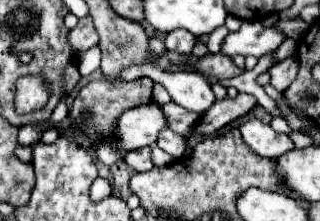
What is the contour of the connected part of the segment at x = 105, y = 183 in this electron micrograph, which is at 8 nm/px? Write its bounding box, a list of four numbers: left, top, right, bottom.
[91,178,111,202]

